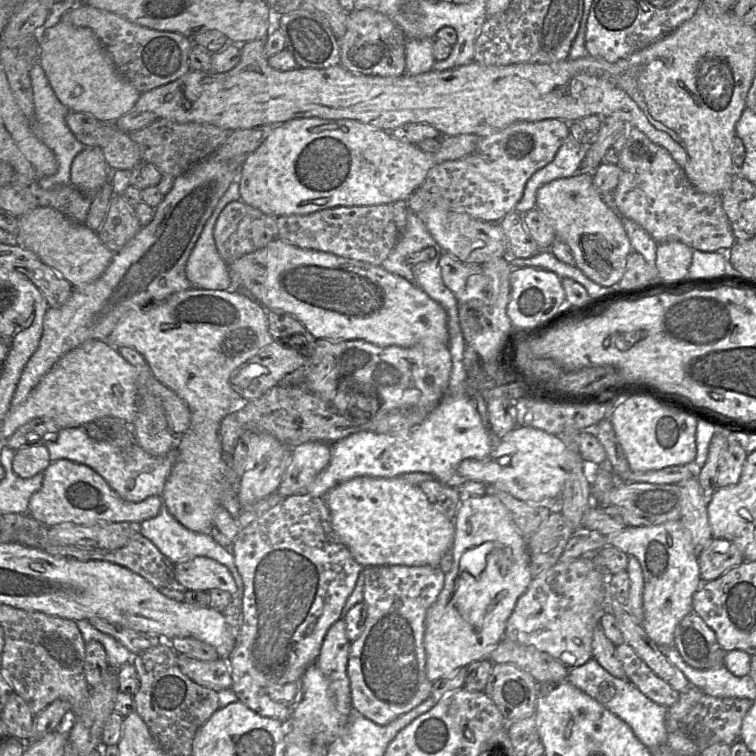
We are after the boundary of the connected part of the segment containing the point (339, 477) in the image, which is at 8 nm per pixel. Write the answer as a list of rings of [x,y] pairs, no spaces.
[[[436,251],[431,261],[424,261],[412,267],[417,272],[417,285],[432,300],[440,304],[447,314],[448,343],[452,370],[447,390],[438,406],[406,437],[359,431],[331,443],[331,459],[328,466],[316,477],[306,490],[307,495],[325,497],[337,485],[355,477],[393,478],[405,473],[422,472],[432,475],[443,484],[460,488],[465,480],[457,474],[457,467],[465,459],[483,459],[488,456],[500,440],[489,431],[473,402],[473,388],[465,364],[466,342],[458,319],[458,302],[445,286],[439,262],[445,254]]]

